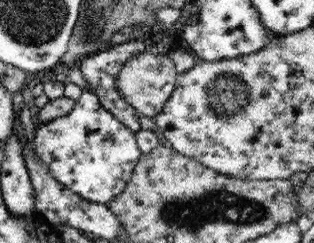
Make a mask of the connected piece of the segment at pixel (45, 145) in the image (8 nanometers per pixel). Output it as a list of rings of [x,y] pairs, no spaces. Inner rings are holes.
[[[86,90],[83,91],[75,102],[74,108],[67,115],[55,117],[36,128],[34,146],[41,164],[48,166],[51,175],[55,176],[63,187],[87,201],[103,205],[106,205],[113,197],[117,197],[127,187],[128,180],[131,179],[134,168],[143,154],[137,145],[135,132],[123,125],[123,122],[101,105],[97,94],[89,93]]]

